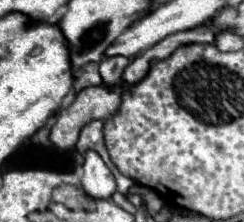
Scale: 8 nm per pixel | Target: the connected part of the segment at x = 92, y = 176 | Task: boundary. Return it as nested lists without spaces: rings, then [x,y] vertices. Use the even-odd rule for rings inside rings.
[[[96,152],[84,154],[84,178],[82,178],[82,190],[92,198],[106,198],[110,200],[116,192],[116,182],[108,166],[102,162],[102,158]]]

